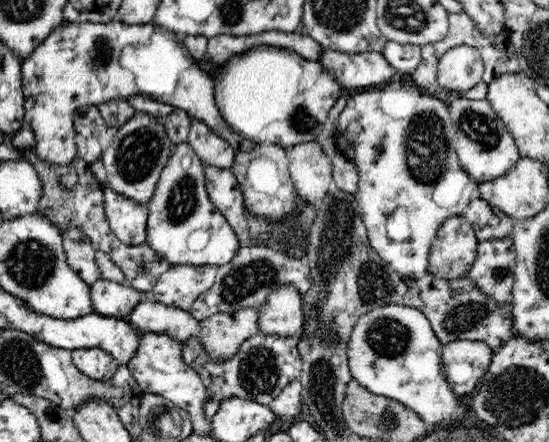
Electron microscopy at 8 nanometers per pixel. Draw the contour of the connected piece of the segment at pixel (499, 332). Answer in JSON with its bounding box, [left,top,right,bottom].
[401,272,512,352]

